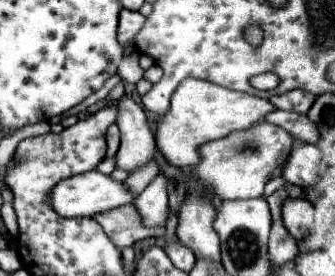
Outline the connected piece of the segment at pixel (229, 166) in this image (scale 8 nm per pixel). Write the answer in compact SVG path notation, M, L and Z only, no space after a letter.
M259 122L243 132L233 132L221 140L213 140L201 146L201 162L195 166L195 176L203 186L219 194L223 200L233 198L257 198L263 196L263 188L271 178L281 176L291 148L297 138L283 128L269 122Z

